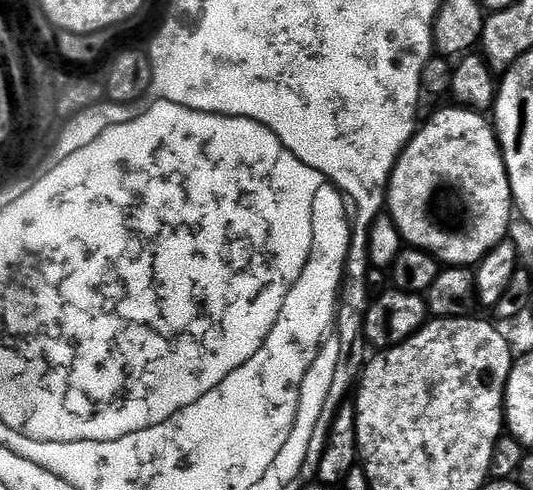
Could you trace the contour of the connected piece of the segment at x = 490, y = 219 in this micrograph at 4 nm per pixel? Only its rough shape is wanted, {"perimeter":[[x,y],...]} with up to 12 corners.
{"perimeter":[[435,111],[389,173],[412,249],[469,268],[513,193],[484,113]]}

